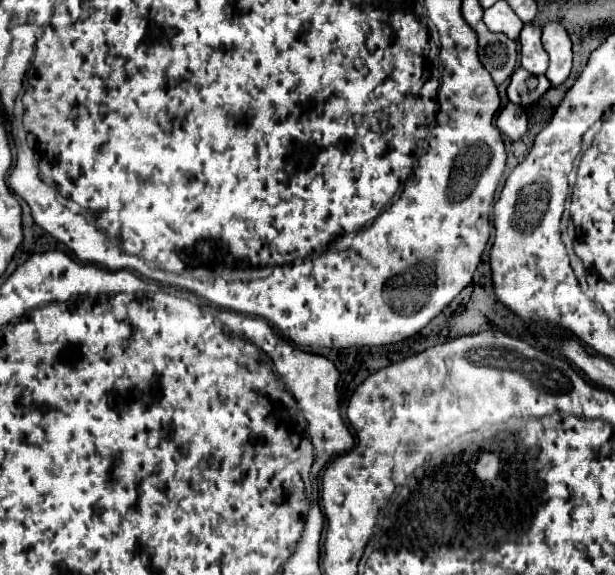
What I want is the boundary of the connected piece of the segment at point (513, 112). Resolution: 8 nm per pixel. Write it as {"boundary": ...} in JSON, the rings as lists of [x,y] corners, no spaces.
{"boundary":[[[508,103],[508,105],[500,111],[500,115],[498,115],[498,119],[496,119],[496,125],[498,125],[498,129],[500,129],[508,139],[518,141],[518,139],[526,133],[526,129],[528,129],[528,115],[526,115],[526,111],[524,111],[520,105]]]}

